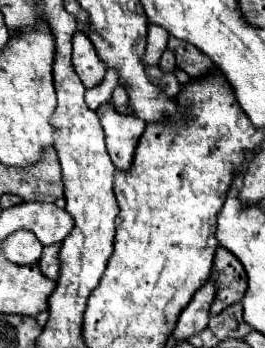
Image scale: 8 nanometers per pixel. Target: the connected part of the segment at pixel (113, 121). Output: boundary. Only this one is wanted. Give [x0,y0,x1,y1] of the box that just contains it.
[97,102,145,170]

